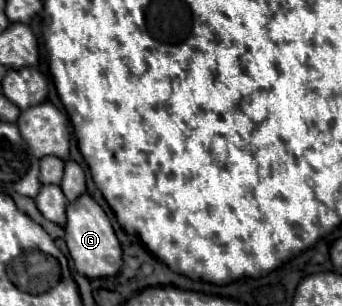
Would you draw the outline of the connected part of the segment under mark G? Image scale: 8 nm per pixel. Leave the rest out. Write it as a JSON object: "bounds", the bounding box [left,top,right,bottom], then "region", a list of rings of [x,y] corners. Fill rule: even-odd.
{"bounds":[66,197,122,279],"region":[[[78,197],[76,201],[68,203],[66,207],[68,221],[66,221],[66,245],[70,251],[70,257],[74,259],[74,267],[78,273],[98,279],[98,277],[114,277],[120,271],[122,265],[122,249],[114,235],[114,229],[110,225],[108,215],[104,209],[90,197]]]}

